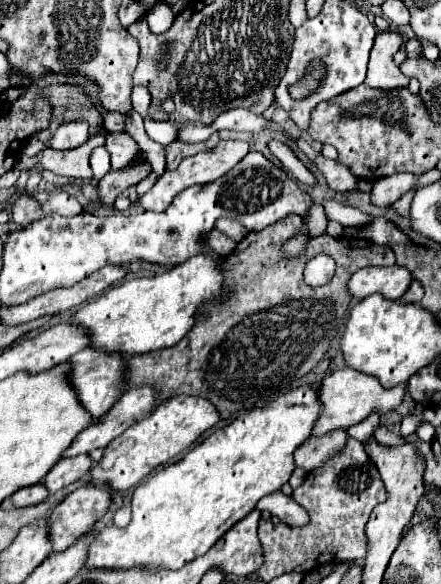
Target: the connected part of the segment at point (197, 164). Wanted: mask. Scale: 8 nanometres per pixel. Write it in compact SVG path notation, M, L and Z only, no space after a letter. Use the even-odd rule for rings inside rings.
M221 140L221 142L215 146L215 150L211 150L211 152L197 152L195 156L187 156L187 158L177 166L177 170L165 172L165 174L157 180L157 184L155 184L147 194L135 198L133 204L141 206L143 210L165 212L165 210L171 206L173 198L175 198L179 192L183 192L185 188L195 186L195 184L209 184L209 182L215 182L219 176L227 174L243 156L247 156L247 152L249 152L249 144L247 144L247 142L239 142L239 140L227 140L227 142L225 142L225 140Z

